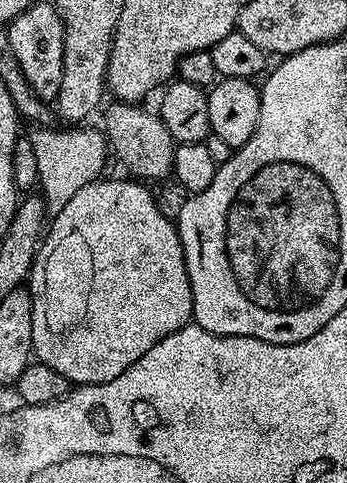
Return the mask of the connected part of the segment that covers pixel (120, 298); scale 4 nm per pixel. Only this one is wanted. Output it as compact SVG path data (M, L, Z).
M132 178L125 179L96 179L91 185L83 185L67 205L55 216L52 216L47 230L37 249L37 256L33 262L33 269L27 280L27 290L33 308L31 309L31 341L33 342L33 354L36 362L55 369L63 378L68 379L70 384L80 385L83 383L102 383L103 381L115 381L119 373L126 371L151 345L155 345L163 337L175 333L181 327L186 326L193 317L193 298L191 297L191 281L185 264L185 254L181 239L177 236L177 229L172 218L169 219L157 208L153 195L148 191L146 184L134 181Z

